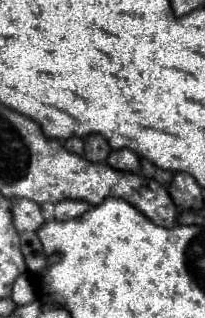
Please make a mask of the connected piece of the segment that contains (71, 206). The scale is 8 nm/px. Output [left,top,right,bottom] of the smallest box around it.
[56,200,90,220]

